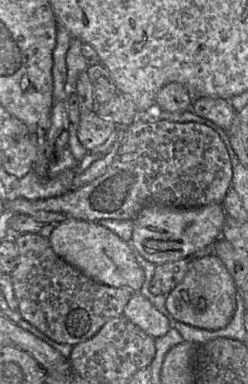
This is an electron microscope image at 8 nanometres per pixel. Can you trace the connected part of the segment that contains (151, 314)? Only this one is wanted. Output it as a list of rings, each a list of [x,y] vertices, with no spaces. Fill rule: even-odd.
[[[133,292],[123,315],[152,338],[163,337],[170,329],[169,319],[160,313],[141,292]]]

